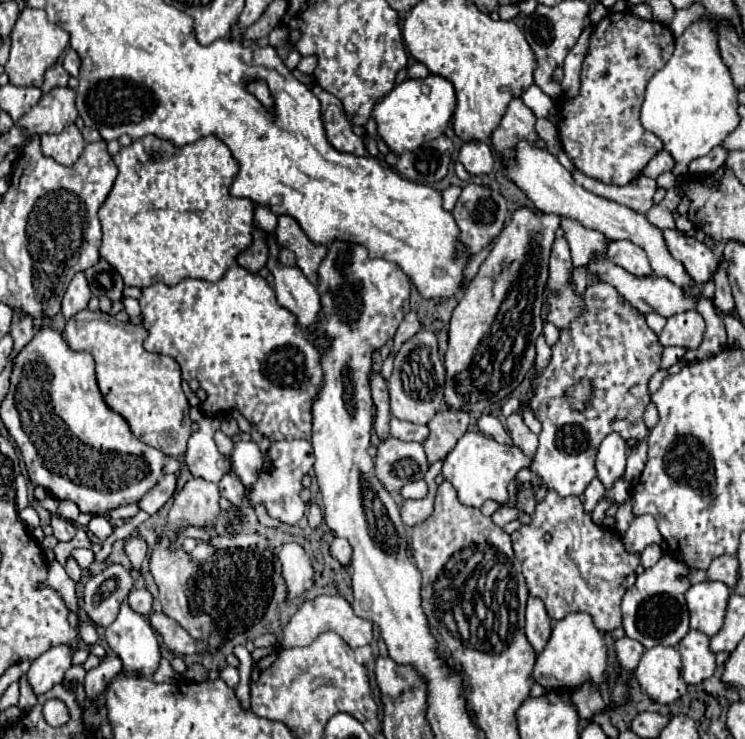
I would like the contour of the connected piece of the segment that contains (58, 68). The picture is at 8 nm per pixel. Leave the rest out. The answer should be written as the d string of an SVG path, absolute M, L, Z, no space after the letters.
M54 63L54 65L46 71L44 85L42 85L42 93L48 93L48 91L54 89L54 87L66 87L68 77L70 77L70 75L64 71L62 63Z

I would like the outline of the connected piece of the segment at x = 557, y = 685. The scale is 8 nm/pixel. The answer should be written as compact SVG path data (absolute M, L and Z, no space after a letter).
M570 613L562 621L554 623L550 641L536 659L534 679L548 691L568 691L568 687L574 691L574 689L582 687L584 683L594 683L596 687L600 687L608 681L606 643L590 615Z

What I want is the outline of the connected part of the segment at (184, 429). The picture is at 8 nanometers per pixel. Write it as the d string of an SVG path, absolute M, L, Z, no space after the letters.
M80 311L64 329L64 337L74 351L88 351L96 359L98 387L116 413L120 413L132 433L146 445L160 449L170 457L186 453L186 441L192 435L188 417L188 399L182 391L182 375L178 363L172 357L148 353L142 343L148 337L142 325L116 321L112 315L102 311Z

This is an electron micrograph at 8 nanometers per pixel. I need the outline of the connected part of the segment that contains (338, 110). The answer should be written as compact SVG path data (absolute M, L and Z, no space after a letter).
M318 85L312 89L312 93L322 103L322 121L324 121L326 137L332 143L332 147L342 151L342 153L364 157L366 147L364 147L362 139L352 131L352 125L350 125L344 109L342 109L342 101L338 101L334 95L326 93Z

